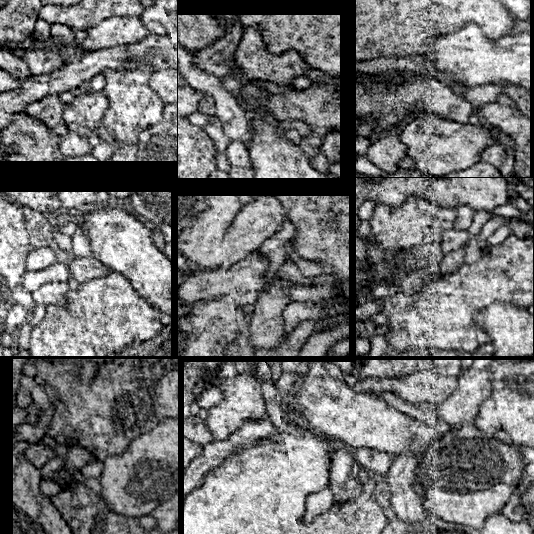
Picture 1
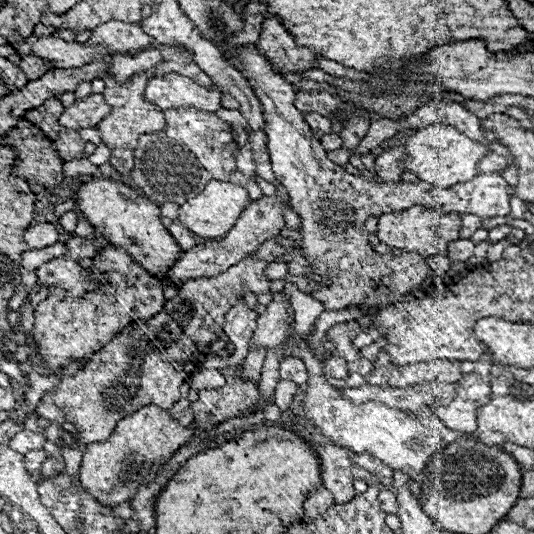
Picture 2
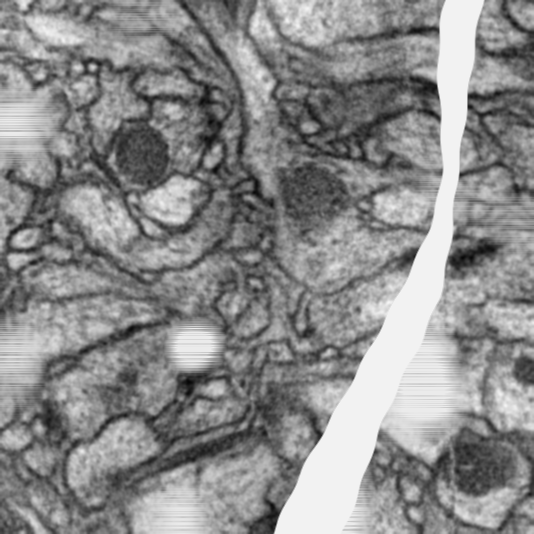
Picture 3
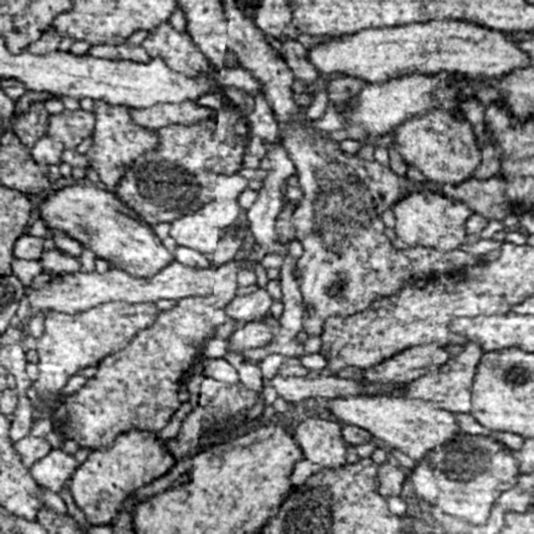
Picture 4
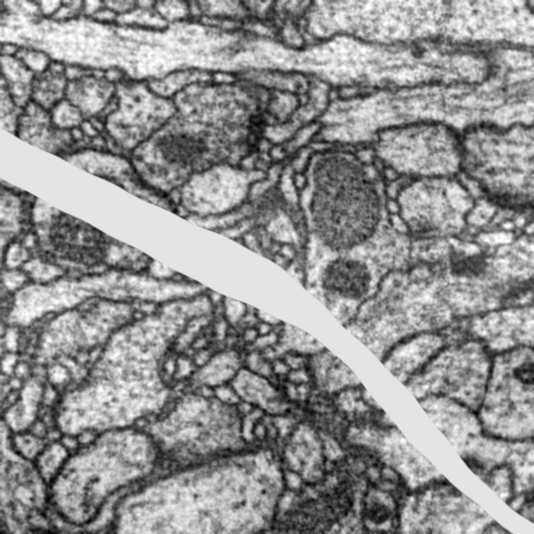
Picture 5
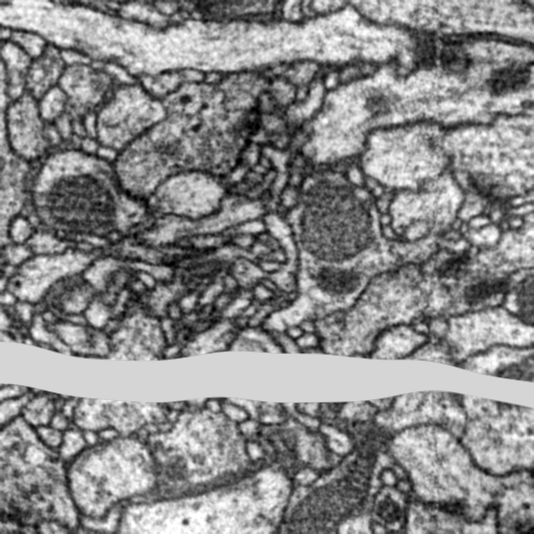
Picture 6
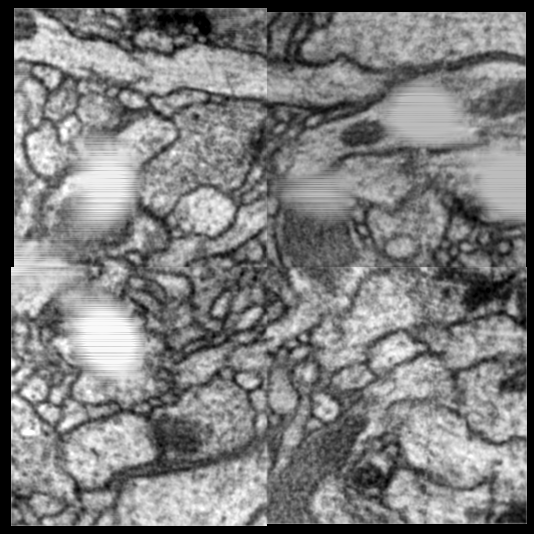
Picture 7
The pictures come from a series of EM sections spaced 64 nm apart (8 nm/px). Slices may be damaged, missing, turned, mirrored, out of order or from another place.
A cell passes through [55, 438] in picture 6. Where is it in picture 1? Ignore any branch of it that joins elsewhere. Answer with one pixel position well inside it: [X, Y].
[37, 456]

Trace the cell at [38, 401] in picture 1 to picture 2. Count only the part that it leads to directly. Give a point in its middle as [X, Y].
[12, 369]

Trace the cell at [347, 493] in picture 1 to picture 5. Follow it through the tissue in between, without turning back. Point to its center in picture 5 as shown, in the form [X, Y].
[305, 455]

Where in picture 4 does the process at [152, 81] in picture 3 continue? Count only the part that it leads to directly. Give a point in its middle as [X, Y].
[187, 113]

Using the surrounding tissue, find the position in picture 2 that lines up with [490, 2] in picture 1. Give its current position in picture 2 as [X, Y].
[498, 14]

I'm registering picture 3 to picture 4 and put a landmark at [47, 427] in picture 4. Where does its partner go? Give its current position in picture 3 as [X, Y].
[32, 412]

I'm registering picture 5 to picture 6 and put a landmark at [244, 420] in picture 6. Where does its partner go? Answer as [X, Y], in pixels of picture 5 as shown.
[239, 406]

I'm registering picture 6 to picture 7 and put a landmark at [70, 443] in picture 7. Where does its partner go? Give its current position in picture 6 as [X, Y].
[73, 469]

